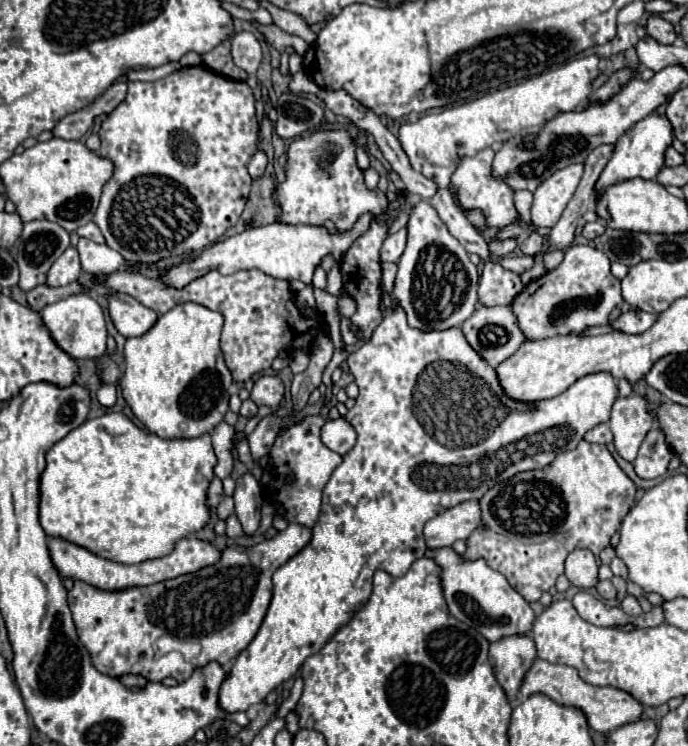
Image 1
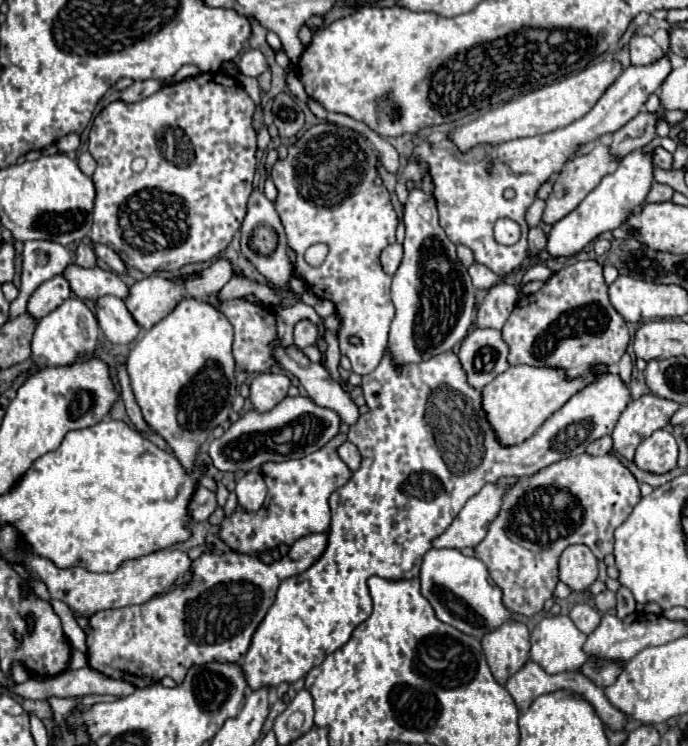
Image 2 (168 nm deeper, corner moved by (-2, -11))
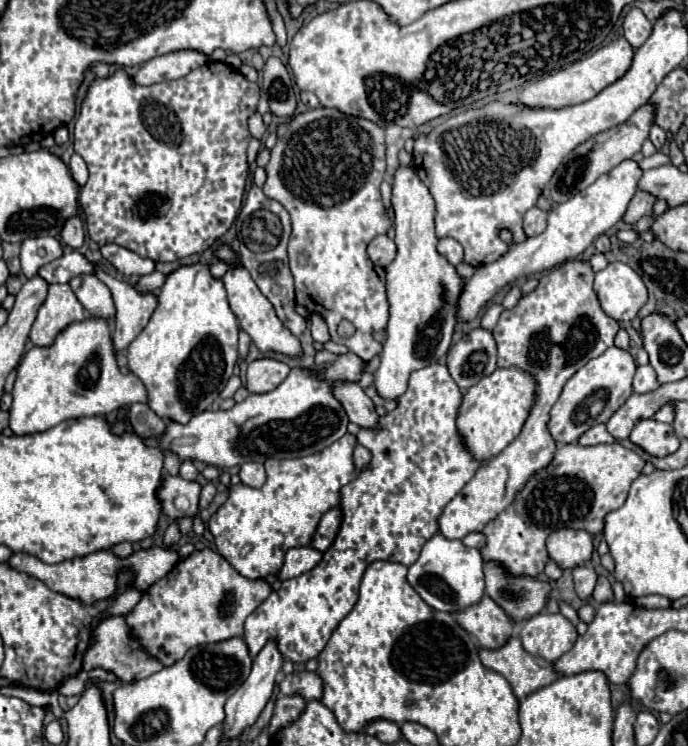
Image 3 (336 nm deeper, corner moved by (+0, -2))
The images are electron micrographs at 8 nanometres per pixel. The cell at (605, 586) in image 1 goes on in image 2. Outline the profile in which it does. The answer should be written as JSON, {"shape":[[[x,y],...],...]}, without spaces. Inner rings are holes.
{"shape":[[[604,590],[604,592],[600,592],[600,594],[594,598],[594,602],[596,602],[596,608],[598,608],[602,614],[606,614],[606,612],[614,610],[614,606],[616,606],[616,594],[610,592],[610,590]]]}

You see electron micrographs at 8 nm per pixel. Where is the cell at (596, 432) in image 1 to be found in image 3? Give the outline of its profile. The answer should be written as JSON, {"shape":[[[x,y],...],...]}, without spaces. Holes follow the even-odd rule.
{"shape":[[[596,425],[592,429],[588,429],[580,439],[578,443],[580,445],[600,445],[600,443],[614,443],[616,439],[606,431],[606,425]]]}

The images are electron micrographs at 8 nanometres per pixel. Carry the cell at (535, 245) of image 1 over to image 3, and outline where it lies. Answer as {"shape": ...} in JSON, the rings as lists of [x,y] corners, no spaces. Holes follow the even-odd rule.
{"shape":[[[532,207],[526,215],[524,215],[524,231],[528,237],[534,237],[534,235],[540,235],[546,227],[546,213],[540,211],[538,207]]]}

